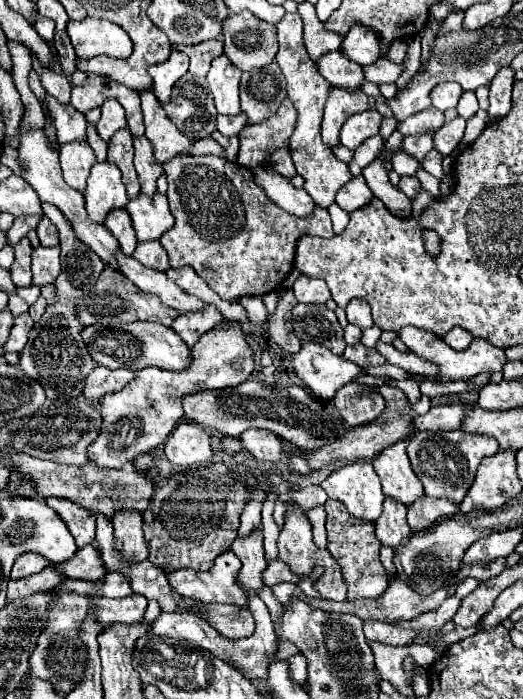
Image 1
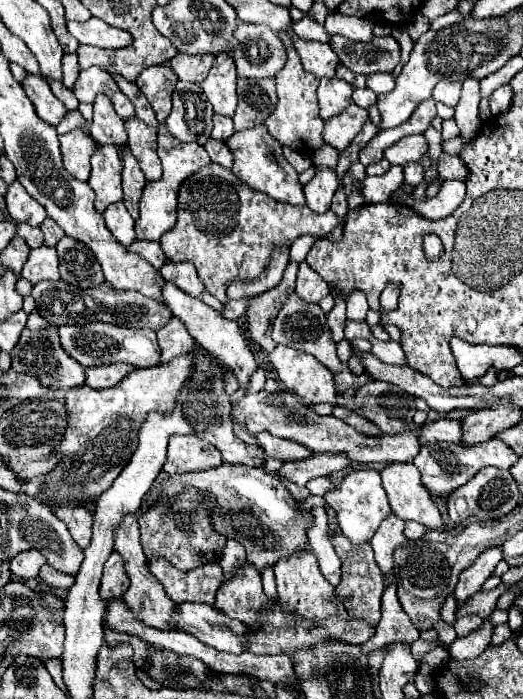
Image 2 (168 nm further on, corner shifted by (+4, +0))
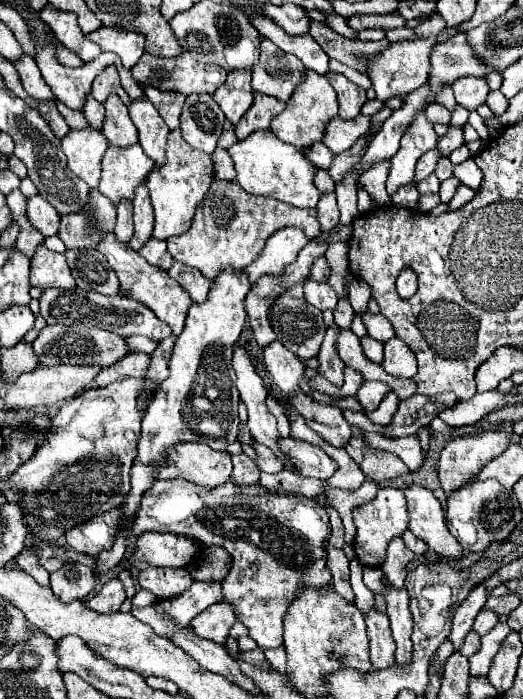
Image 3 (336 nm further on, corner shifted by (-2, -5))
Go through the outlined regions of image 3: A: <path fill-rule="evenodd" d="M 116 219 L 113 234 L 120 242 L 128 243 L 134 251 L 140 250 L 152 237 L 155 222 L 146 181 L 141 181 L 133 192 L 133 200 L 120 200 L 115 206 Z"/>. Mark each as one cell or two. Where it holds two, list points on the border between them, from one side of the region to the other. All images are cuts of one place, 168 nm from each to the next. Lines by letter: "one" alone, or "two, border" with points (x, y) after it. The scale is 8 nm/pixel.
A: two, border (131, 201), (133, 231), (131, 238), (126, 242)

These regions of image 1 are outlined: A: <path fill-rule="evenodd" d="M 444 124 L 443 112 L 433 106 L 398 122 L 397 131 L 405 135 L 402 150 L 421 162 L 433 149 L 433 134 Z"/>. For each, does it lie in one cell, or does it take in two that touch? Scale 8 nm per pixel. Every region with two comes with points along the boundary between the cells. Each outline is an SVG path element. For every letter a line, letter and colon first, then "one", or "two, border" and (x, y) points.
A: two, border (432, 134), (423, 133), (405, 136)

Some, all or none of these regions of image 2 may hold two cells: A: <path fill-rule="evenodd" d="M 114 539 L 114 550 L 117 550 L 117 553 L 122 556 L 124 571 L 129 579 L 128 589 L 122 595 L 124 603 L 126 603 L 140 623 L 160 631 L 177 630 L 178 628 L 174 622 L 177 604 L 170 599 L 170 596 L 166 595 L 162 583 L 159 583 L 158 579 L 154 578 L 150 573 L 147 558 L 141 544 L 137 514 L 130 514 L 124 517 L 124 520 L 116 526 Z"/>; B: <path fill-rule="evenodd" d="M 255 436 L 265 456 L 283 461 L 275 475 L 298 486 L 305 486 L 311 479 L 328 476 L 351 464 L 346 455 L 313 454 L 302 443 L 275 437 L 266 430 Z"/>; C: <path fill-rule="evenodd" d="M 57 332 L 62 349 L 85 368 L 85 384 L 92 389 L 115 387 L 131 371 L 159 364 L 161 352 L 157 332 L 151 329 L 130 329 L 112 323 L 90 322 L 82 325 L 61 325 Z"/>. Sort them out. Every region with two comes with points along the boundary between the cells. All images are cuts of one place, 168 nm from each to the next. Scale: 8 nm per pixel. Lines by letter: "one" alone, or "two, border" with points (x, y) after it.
A: one
B: two, border (313, 454), (301, 460), (290, 460), (283, 463)
C: two, border (85, 368), (118, 361), (129, 363), (136, 368)

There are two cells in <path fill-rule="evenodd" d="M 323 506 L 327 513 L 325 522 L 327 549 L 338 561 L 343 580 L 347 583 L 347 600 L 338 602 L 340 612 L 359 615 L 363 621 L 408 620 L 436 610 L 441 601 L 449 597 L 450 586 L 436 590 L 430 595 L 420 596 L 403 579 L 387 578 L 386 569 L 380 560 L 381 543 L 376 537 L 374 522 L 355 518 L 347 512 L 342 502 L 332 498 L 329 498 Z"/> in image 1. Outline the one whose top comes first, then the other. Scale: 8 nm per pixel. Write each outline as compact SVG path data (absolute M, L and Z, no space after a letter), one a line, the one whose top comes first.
M329 498L323 506L327 513L325 522L327 549L338 561L343 580L347 583L347 600L381 598L390 579L387 578L386 569L380 560L381 543L376 537L374 522L355 518L347 512L342 502L332 498Z
M394 577L389 580L385 594L381 598L361 598L354 601L339 601L340 612L359 615L363 621L375 619L380 621L408 620L417 615L436 610L441 601L449 597L450 586L427 596L420 596L414 588L410 588L403 579Z

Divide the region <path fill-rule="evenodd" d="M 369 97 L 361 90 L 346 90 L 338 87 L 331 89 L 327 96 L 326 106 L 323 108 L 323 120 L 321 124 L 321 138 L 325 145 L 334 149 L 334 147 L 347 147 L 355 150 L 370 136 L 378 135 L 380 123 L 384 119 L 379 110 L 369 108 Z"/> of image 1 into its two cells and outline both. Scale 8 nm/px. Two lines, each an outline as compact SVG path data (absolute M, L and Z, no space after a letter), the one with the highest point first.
M338 87L331 89L323 108L321 138L325 145L334 149L340 144L340 130L348 118L367 111L369 97L361 90L346 90Z
M370 108L353 115L345 121L342 130L340 130L340 144L351 150L357 149L370 136L378 135L382 119L384 117L379 113L379 110Z

